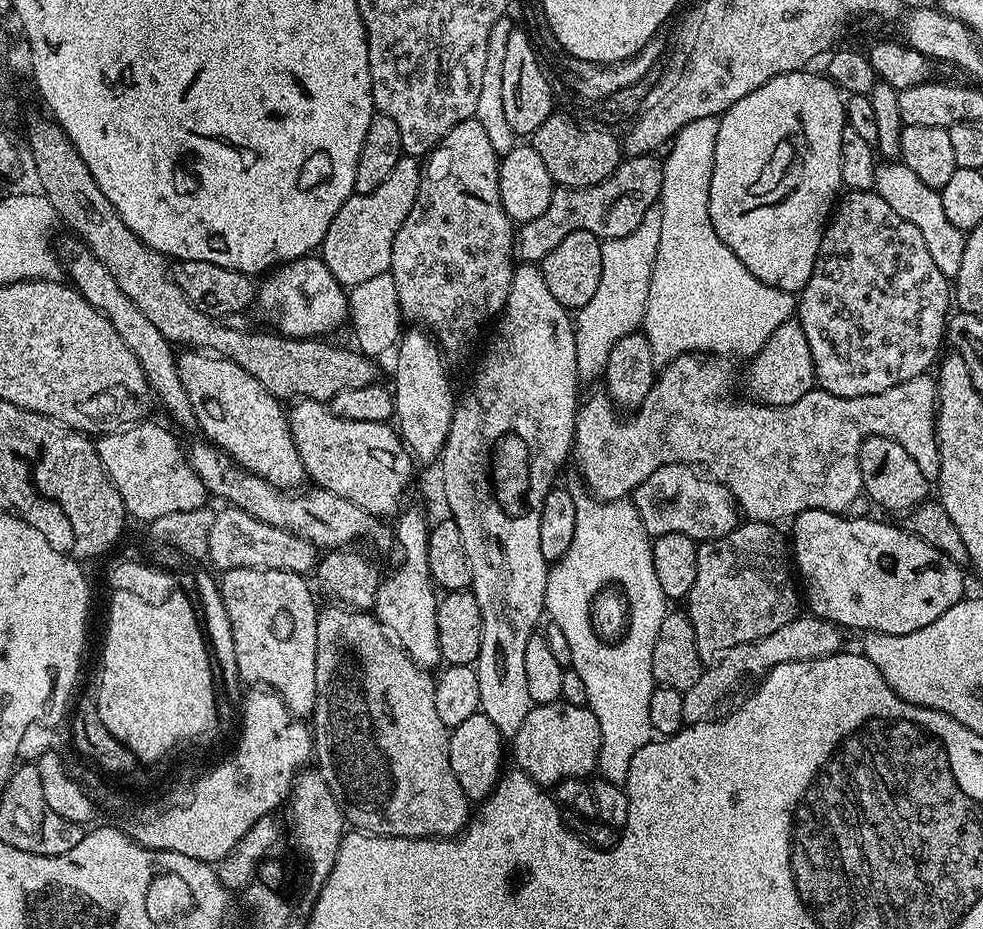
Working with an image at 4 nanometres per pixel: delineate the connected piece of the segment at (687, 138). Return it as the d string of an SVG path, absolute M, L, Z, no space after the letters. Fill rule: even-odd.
M715 116L694 118L694 122L686 122L686 126L682 126L682 130L678 130L678 134L672 137L666 148L668 157L663 157L662 160L664 165L662 190L658 201L658 206L662 210L662 238L658 238L658 254L654 258L654 270L650 274L650 290L646 298L646 310L642 325L642 333L650 342L650 350L654 350L654 358L657 365L660 366L667 366L674 358L689 354L711 354L716 358L729 358L728 356L751 358L756 355L758 350L762 350L762 346L768 341L770 334L774 334L774 330L778 330L778 326L782 326L782 322L796 316L797 297L786 290L766 286L766 282L754 278L754 274L750 274L750 270L746 270L746 266L742 266L742 262L738 262L734 250L730 250L730 246L726 246L726 242L722 242L722 238L718 238L718 234L710 222L710 178L714 174L714 146L718 146L719 125L720 121Z

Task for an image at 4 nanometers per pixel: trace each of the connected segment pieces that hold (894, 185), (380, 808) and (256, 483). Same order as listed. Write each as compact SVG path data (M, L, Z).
M903 162L877 163L874 190L882 198L882 202L887 202L894 209L894 214L906 218L906 222L911 222L918 234L922 234L926 250L930 250L930 258L934 258L934 266L938 266L944 276L955 278L962 266L966 234L958 230L958 226L953 226L950 218L946 218L939 191L926 186L926 182L922 182L922 178L918 178L918 174L914 174L914 170L910 170L910 166Z
M347 606L321 607L316 617L316 705L310 717L314 760L318 770L330 786L330 794L340 803L345 821L353 829L373 836L401 836L426 840L429 838L455 838L468 827L470 819L470 801L462 790L458 778L454 778L454 769L450 767L450 730L438 718L438 709L434 707L436 682L431 671L425 670L408 657L408 653L396 643L383 624L368 610L353 610Z
M208 442L203 443L194 445L192 452L190 448L192 469L198 474L198 478L202 478L205 489L211 495L213 492L214 495L221 496L231 507L240 508L270 526L285 528L287 532L306 538L317 550L347 548L355 545L355 540L369 540L376 548L393 547L393 529L389 525L387 528L384 525L387 523L381 517L362 510L358 502L350 502L350 498L342 498L342 494L334 494L315 486L308 486L297 492L275 488L254 473L233 464L219 448Z

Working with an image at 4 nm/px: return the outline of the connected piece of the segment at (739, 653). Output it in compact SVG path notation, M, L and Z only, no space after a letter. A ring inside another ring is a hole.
M801 614L795 620L786 622L782 630L774 630L774 634L766 634L766 638L757 640L750 644L739 644L730 651L724 653L719 660L709 663L704 673L690 686L690 690L684 693L684 705L682 714L685 725L697 724L699 720L709 719L712 712L720 704L720 699L739 682L743 676L751 672L763 674L769 672L774 666L786 662L798 662L799 660L817 660L819 656L832 656L841 651L840 644L841 629L829 620L811 614Z

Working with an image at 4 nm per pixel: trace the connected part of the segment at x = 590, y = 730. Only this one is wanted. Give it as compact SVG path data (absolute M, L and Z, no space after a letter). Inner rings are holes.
M562 699L535 705L511 737L510 756L516 759L519 771L541 786L555 786L566 778L591 777L600 763L598 718L586 706L567 704Z

